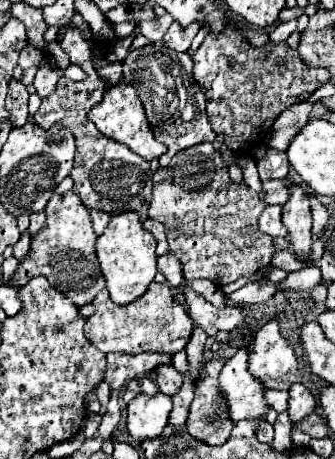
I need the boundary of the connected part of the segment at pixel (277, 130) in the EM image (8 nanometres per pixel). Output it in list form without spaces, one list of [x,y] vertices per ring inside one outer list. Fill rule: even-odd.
[[[303,101],[285,109],[273,123],[267,145],[285,151],[291,143],[291,137],[295,137],[295,133],[299,133],[299,129],[303,129],[303,125],[307,125],[307,121],[311,119],[311,107],[313,105],[309,101]]]

